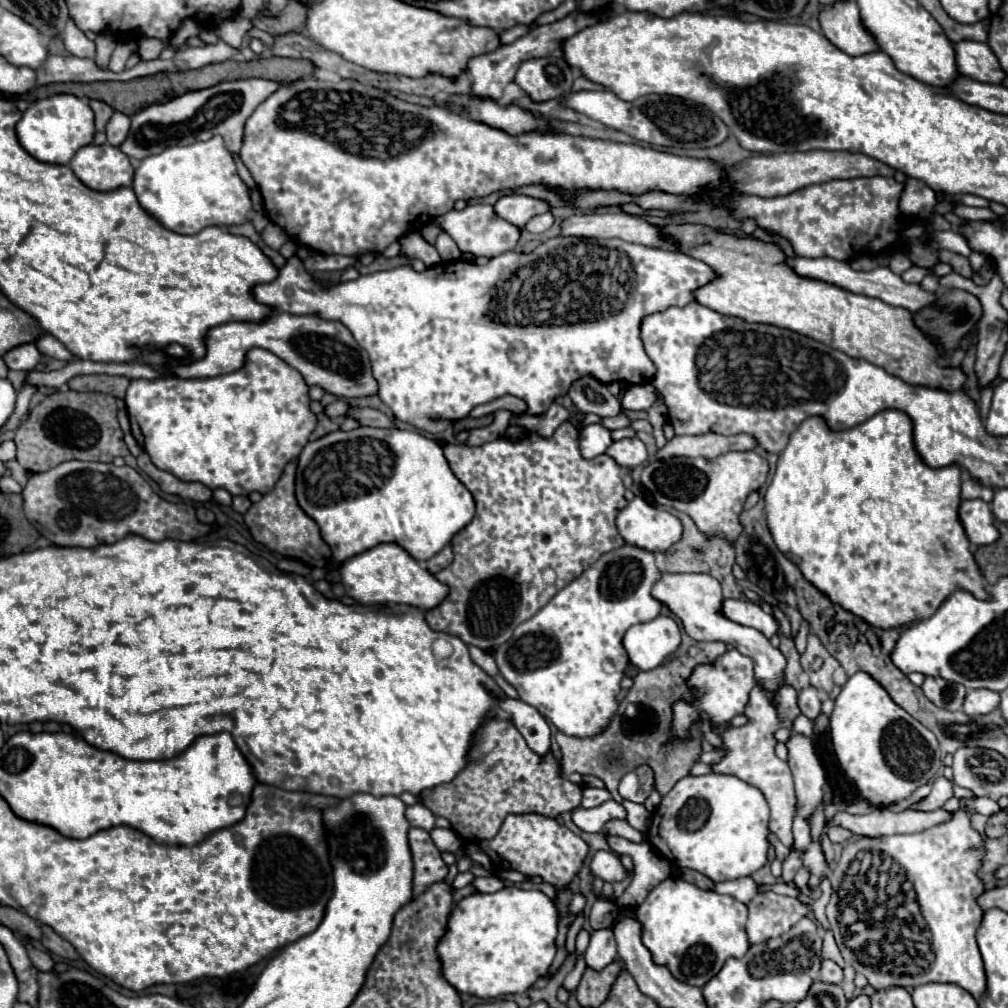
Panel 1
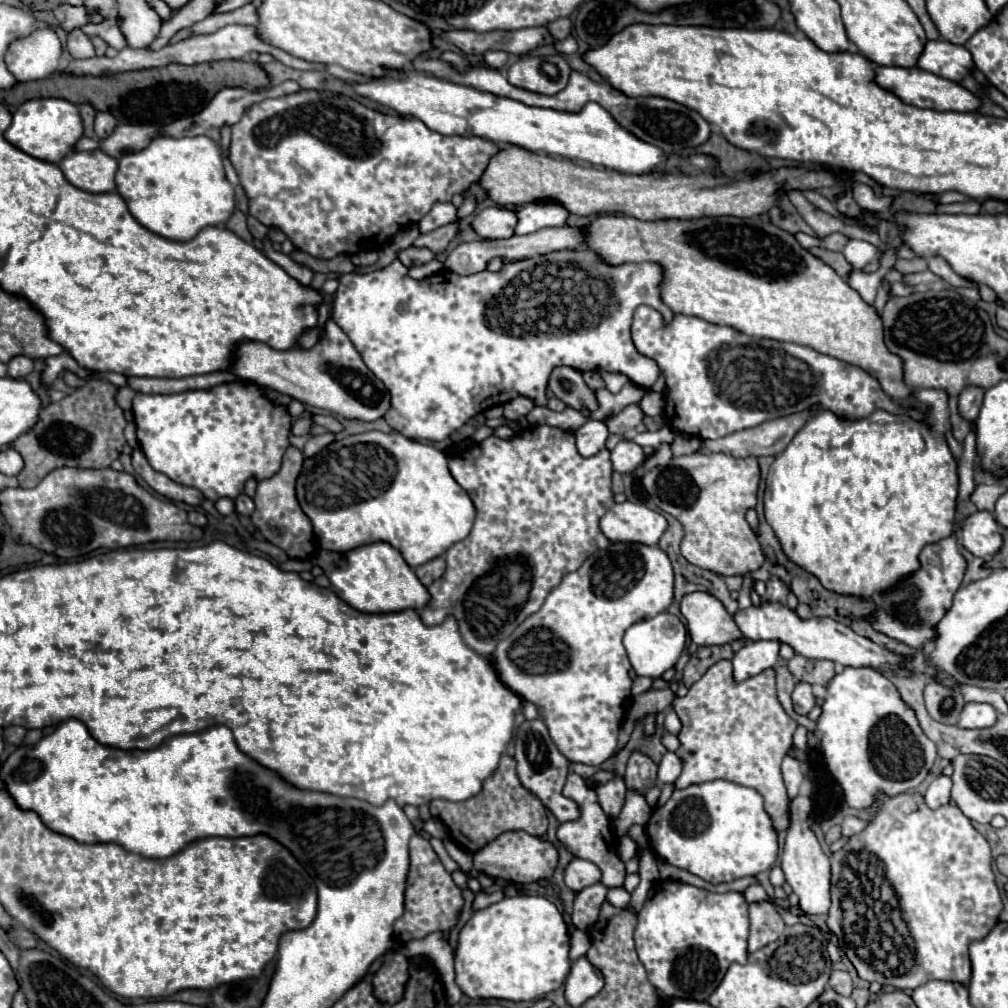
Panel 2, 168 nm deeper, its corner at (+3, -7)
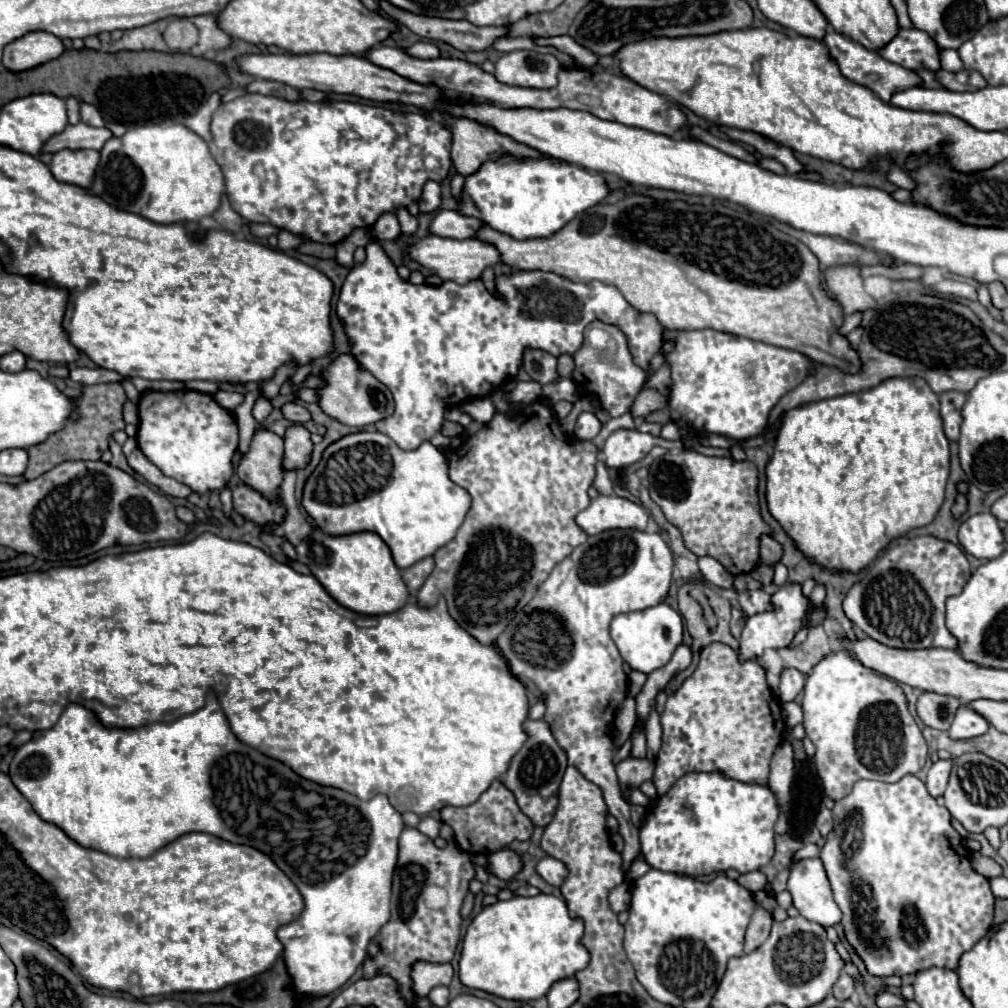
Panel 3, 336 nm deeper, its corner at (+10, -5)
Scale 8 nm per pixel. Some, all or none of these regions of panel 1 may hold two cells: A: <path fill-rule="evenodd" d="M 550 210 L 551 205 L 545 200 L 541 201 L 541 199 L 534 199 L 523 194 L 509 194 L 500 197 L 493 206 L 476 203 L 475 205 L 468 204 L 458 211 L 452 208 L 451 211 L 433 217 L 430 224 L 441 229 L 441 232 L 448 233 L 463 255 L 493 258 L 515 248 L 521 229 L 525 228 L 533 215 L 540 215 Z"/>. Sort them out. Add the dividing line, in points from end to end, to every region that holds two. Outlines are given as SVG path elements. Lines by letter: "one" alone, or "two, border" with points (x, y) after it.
A: two, border (493, 206), (492, 209), (500, 217), (520, 229)

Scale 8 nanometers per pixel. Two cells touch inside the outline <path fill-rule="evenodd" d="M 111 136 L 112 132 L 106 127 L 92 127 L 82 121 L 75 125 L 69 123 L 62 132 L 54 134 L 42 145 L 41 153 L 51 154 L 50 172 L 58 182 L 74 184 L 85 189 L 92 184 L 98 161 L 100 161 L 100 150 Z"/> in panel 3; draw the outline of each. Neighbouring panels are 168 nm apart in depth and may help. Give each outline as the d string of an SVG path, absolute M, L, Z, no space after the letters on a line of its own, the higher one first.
M82 121L75 125L69 123L66 128L62 129L62 132L54 134L42 145L41 153L54 155L54 153L65 149L100 151L111 136L112 132L106 127L92 127Z
M65 149L51 155L50 172L58 182L74 184L79 188L90 187L100 161L100 151L92 149Z

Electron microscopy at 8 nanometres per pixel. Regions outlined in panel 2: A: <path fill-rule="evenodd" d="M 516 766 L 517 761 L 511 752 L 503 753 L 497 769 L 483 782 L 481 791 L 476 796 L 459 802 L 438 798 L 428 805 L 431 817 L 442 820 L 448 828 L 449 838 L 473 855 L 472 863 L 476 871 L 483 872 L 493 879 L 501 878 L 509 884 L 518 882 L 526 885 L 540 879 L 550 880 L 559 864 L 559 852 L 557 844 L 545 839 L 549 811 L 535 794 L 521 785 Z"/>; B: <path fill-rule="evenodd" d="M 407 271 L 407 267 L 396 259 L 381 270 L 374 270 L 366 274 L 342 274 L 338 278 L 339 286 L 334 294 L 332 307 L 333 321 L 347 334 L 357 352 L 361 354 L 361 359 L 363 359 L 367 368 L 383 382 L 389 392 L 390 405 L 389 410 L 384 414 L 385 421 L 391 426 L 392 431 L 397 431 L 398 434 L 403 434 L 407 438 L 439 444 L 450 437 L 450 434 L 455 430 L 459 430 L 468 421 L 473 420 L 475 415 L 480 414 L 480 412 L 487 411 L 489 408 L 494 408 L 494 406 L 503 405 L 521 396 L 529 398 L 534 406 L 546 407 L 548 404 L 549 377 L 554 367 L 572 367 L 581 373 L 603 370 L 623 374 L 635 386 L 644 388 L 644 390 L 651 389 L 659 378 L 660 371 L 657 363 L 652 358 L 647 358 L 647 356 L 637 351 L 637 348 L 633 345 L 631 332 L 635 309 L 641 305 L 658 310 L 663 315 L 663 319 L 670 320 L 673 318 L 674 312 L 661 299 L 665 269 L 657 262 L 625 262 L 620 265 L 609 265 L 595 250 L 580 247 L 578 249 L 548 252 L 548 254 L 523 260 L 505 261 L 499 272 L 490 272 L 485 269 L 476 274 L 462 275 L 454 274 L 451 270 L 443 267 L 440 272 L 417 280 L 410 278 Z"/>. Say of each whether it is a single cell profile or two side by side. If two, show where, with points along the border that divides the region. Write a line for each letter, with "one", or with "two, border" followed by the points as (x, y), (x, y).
A: two, border (544, 837), (533, 835), (523, 829), (509, 829), (499, 833), (472, 854)
B: one

